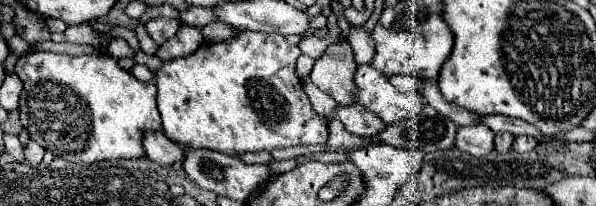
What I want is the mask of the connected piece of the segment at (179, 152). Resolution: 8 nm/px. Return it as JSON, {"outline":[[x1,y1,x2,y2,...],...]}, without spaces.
{"outline":[[145,131,143,135,143,149,145,155,161,165,173,165,183,161,183,149,175,141,169,141,163,131]]}

